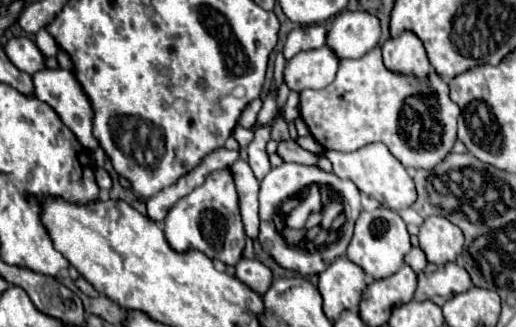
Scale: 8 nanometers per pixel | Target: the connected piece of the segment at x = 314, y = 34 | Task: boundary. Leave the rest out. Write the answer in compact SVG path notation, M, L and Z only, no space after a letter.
M320 24L310 26L298 26L288 34L288 42L284 46L284 58L290 60L294 54L302 50L314 50L322 48L326 44L326 28Z

